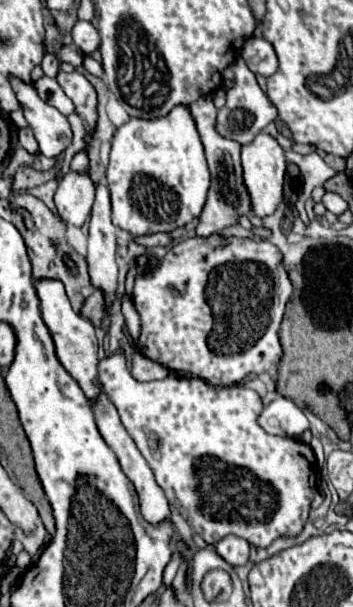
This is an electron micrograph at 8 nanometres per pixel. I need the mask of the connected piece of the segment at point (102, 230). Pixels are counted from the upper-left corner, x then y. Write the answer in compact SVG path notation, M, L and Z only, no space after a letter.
M104 184L96 186L96 200L90 218L88 238L88 268L92 284L106 294L106 302L112 304L116 294L116 228L110 220L110 192Z

